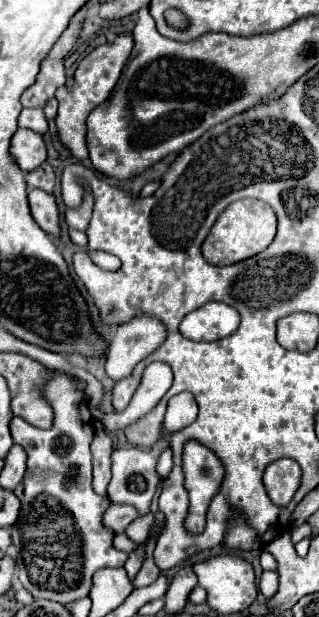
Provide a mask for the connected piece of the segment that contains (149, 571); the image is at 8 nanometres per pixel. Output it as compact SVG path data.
M149 538L149 540L147 540L147 560L143 562L141 570L137 572L137 576L135 576L135 578L133 578L133 582L131 582L135 588L149 586L149 584L151 584L151 582L155 582L155 580L157 580L157 576L159 576L159 568L155 566L153 556L151 556L153 548L155 548L155 538Z

